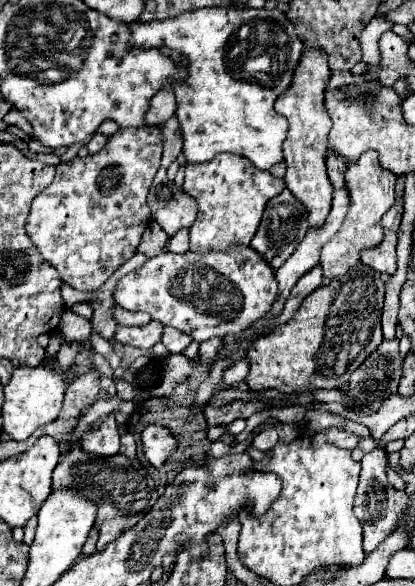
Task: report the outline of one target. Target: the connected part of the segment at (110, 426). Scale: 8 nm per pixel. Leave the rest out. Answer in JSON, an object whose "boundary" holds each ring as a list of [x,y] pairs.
{"boundary":[[[108,416],[98,428],[90,428],[78,440],[80,448],[92,452],[96,456],[112,456],[118,454],[120,448],[120,434],[114,416]]]}

